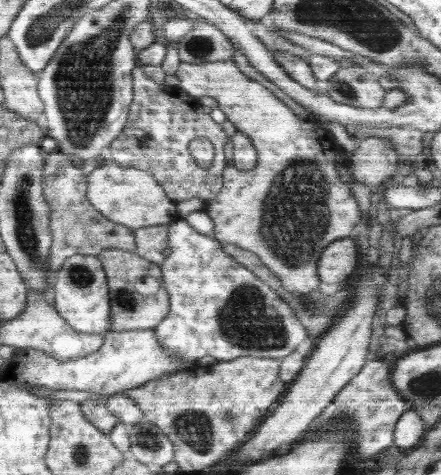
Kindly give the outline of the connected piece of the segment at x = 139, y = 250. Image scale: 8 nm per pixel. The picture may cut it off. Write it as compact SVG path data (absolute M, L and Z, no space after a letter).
M169 224L135 229L135 242L138 244L135 253L161 266L167 257L168 232Z

